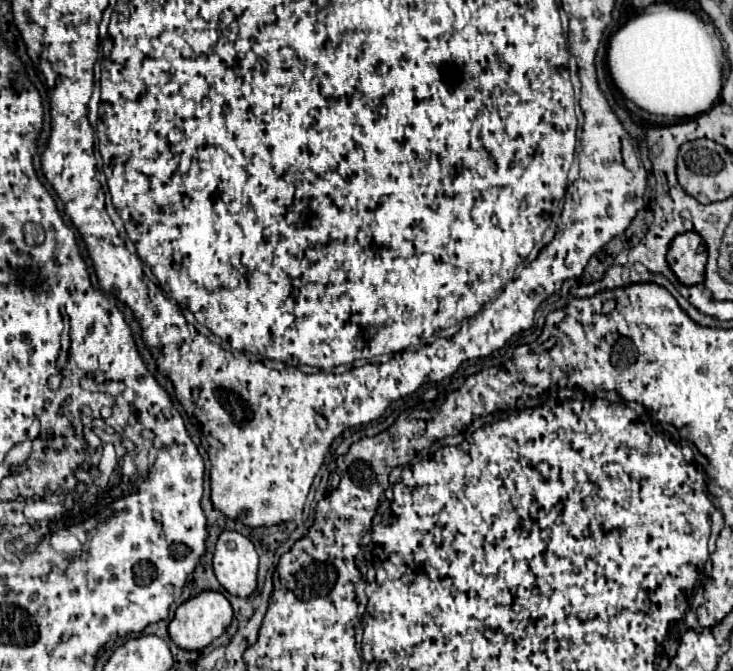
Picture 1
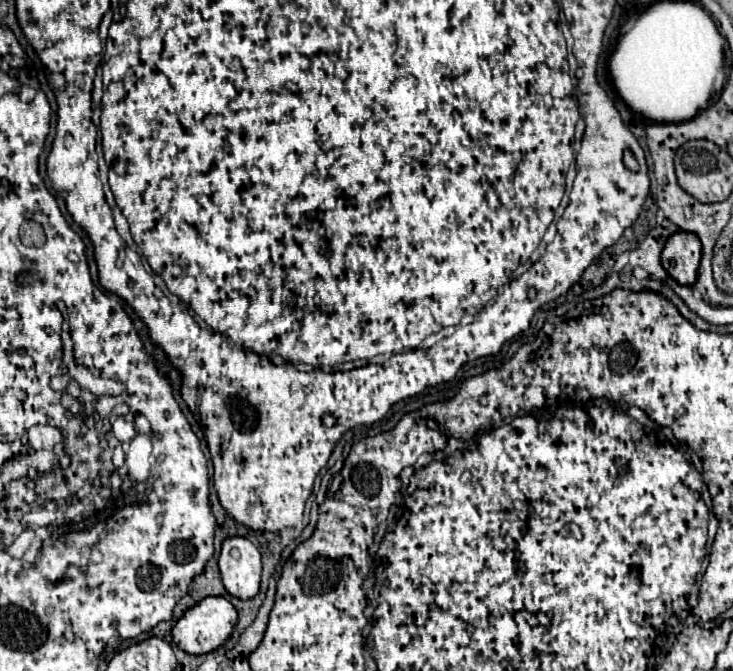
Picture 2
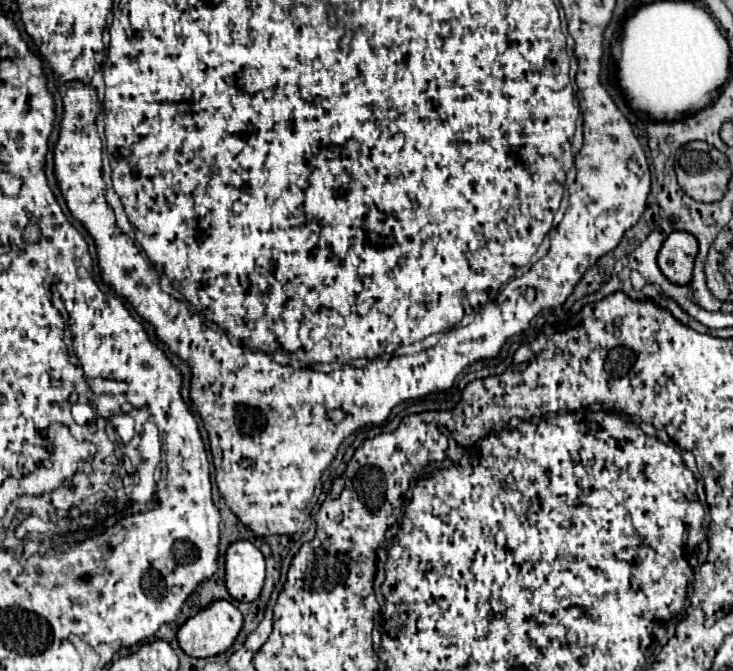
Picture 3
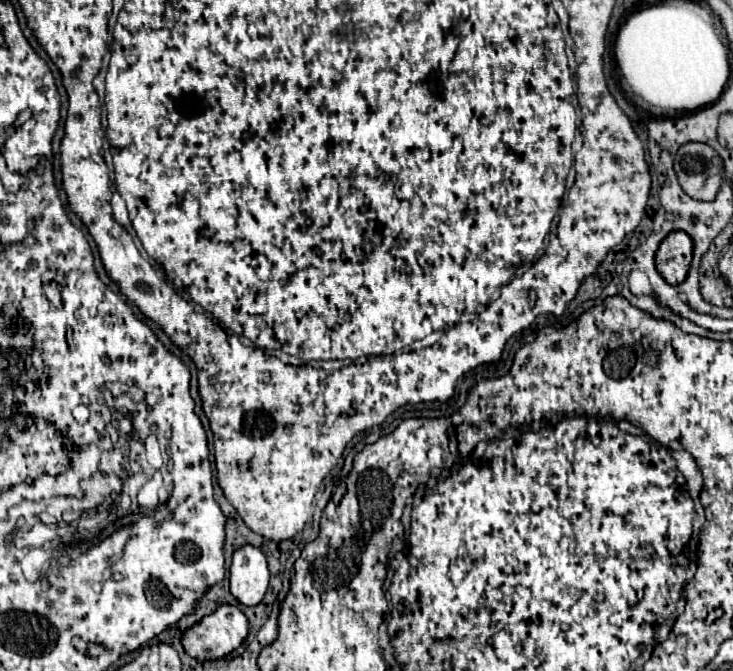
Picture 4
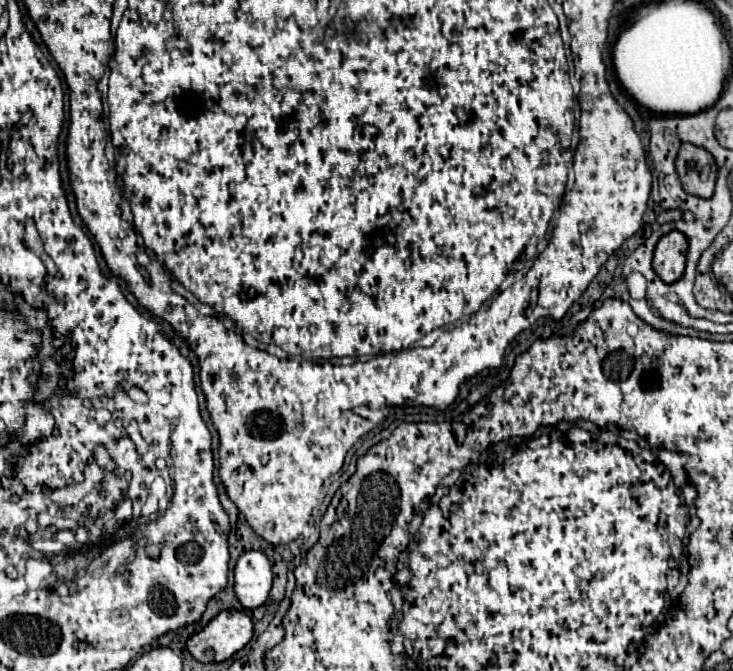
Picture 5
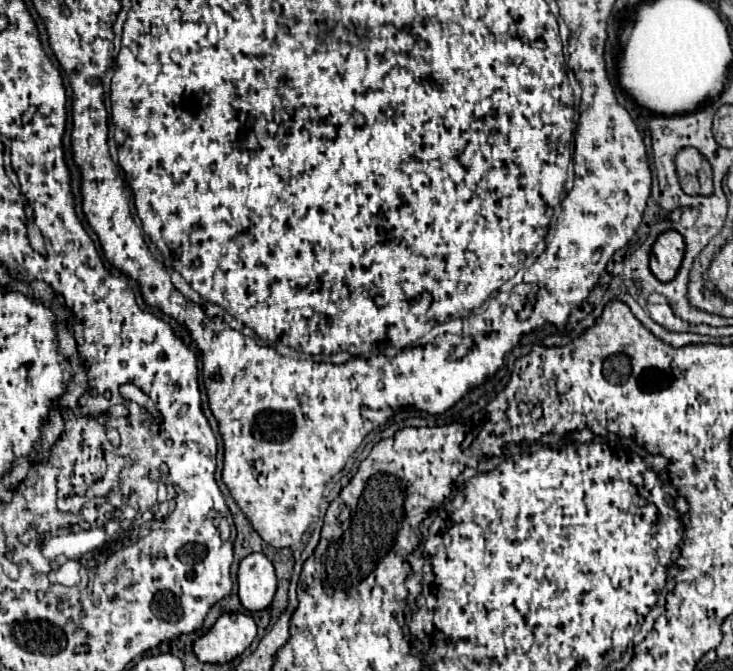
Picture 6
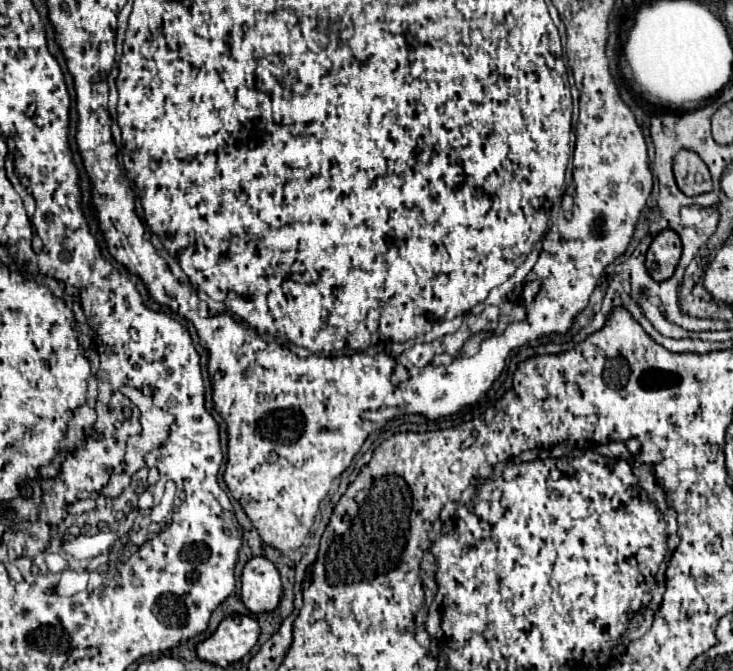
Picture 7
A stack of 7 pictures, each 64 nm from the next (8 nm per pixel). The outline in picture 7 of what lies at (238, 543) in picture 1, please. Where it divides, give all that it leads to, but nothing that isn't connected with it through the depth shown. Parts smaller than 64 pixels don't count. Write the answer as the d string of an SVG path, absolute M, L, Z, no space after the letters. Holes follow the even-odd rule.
M264 556L250 558L242 568L242 602L244 606L258 614L258 612L270 612L280 604L282 596L282 582L280 574L274 568L274 564Z

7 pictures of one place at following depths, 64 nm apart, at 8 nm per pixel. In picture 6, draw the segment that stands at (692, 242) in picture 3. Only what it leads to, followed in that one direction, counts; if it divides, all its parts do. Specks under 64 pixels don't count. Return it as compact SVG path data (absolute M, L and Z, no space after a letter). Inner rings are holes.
M676 230L658 236L650 254L650 270L660 282L674 280L684 258L684 238Z

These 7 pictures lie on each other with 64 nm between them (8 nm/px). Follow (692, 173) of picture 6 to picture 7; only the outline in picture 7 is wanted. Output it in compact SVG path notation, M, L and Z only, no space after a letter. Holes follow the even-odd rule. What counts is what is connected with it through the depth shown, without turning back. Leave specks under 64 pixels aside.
M680 150L674 156L674 176L686 196L698 196L712 190L712 180L704 160L692 150Z

